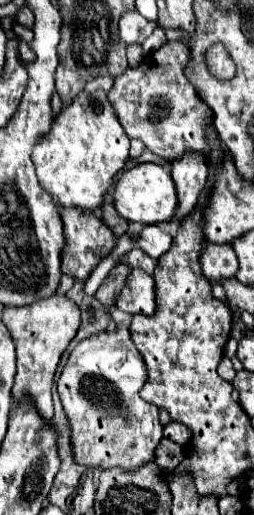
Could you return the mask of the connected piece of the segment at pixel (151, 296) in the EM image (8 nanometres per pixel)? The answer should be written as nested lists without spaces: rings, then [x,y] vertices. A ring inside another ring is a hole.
[[[141,268],[129,272],[125,288],[117,294],[115,306],[127,314],[153,314],[155,308],[155,282],[153,276],[145,274]]]

